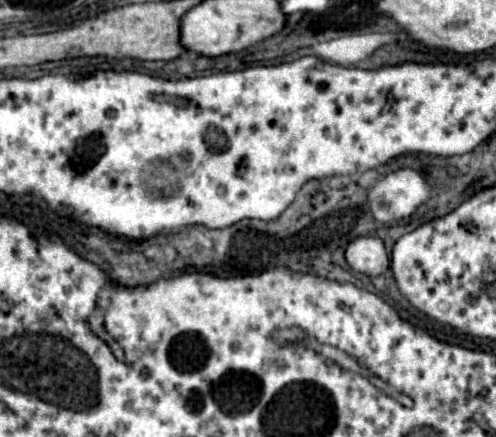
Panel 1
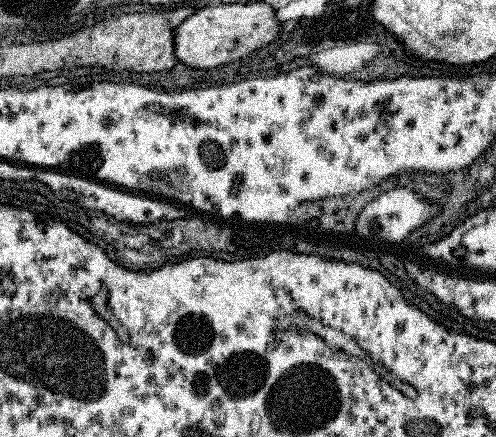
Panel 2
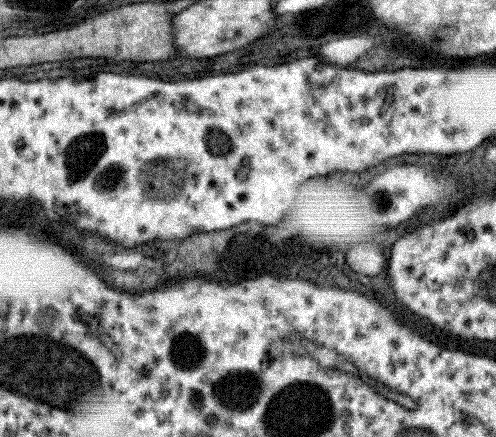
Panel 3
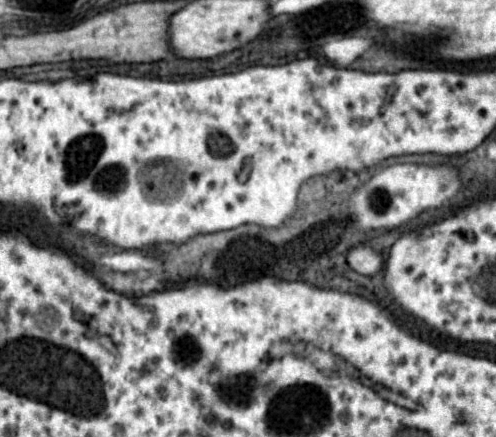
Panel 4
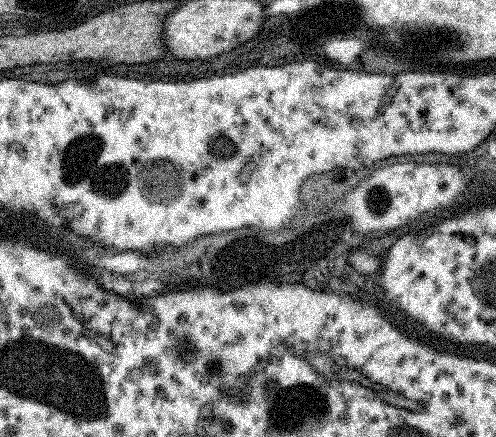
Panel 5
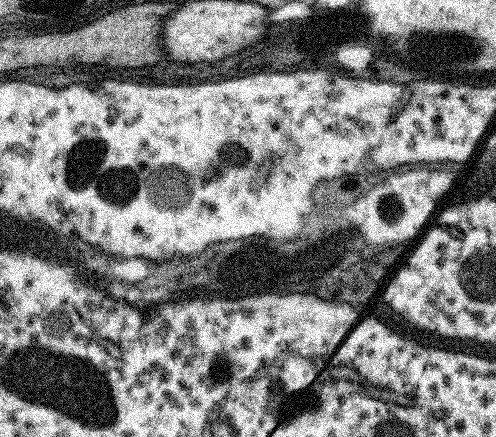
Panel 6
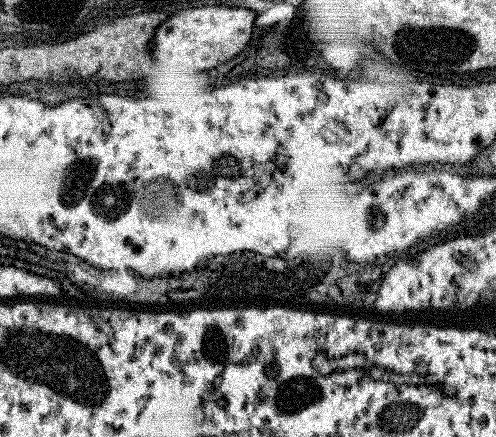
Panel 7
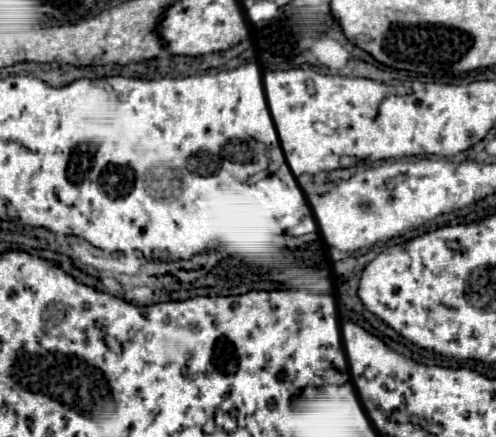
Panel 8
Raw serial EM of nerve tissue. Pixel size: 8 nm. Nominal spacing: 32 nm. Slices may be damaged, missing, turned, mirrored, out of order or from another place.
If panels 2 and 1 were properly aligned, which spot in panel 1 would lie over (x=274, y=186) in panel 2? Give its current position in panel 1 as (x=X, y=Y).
(x=280, y=165)

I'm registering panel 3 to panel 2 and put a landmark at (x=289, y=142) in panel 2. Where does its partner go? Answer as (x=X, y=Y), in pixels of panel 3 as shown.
(x=294, y=125)

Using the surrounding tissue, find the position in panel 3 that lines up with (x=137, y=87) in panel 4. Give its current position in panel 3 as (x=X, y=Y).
(x=137, y=87)

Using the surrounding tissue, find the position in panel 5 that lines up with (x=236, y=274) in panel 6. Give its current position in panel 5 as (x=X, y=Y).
(x=227, y=269)

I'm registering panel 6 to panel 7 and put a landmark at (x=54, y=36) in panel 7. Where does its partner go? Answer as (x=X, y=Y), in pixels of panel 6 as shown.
(x=58, y=25)

